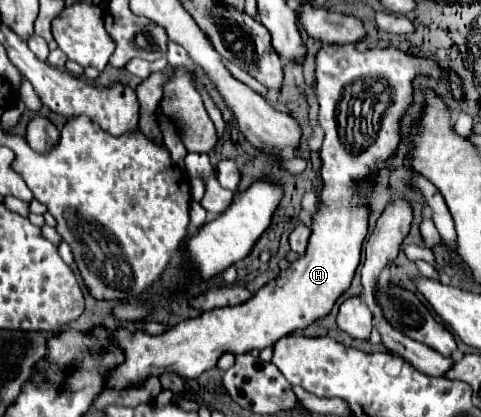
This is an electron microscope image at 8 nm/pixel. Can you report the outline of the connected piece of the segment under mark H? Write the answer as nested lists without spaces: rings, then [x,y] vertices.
[[[324,44],[318,54],[316,54],[316,92],[318,92],[318,122],[324,128],[324,144],[320,148],[320,158],[322,158],[322,168],[320,168],[320,178],[322,178],[322,192],[320,192],[320,204],[316,214],[312,216],[312,234],[308,240],[308,250],[302,258],[292,262],[288,270],[284,270],[276,280],[268,282],[264,288],[260,288],[248,302],[230,306],[230,308],[214,308],[204,312],[198,318],[184,320],[176,326],[172,326],[166,334],[152,336],[142,330],[130,332],[126,328],[116,328],[114,332],[106,328],[94,328],[92,332],[78,332],[78,330],[66,330],[64,334],[56,336],[50,340],[50,350],[48,356],[38,362],[36,368],[46,370],[52,382],[58,382],[62,376],[62,370],[70,368],[78,358],[82,358],[84,348],[90,348],[94,352],[100,350],[100,346],[106,346],[106,342],[114,342],[124,348],[126,352],[126,362],[120,368],[114,368],[110,372],[106,388],[118,388],[122,390],[126,384],[138,384],[146,376],[162,376],[164,372],[176,372],[180,378],[190,380],[198,378],[202,372],[210,370],[216,366],[216,360],[224,352],[232,354],[244,354],[250,350],[262,350],[266,346],[272,346],[278,342],[278,338],[288,336],[292,332],[304,330],[310,326],[316,318],[326,316],[338,296],[350,286],[354,272],[360,264],[360,252],[362,252],[362,242],[368,234],[368,218],[370,218],[370,204],[364,194],[366,184],[374,182],[378,176],[378,162],[380,160],[390,160],[400,144],[400,122],[406,114],[406,110],[412,104],[412,94],[414,94],[414,80],[418,76],[430,76],[436,80],[442,80],[448,84],[452,96],[456,100],[464,100],[464,88],[462,88],[462,78],[452,72],[452,70],[442,70],[434,60],[414,56],[408,52],[402,52],[398,48],[370,48],[370,50],[358,50],[356,46],[350,44]]]

